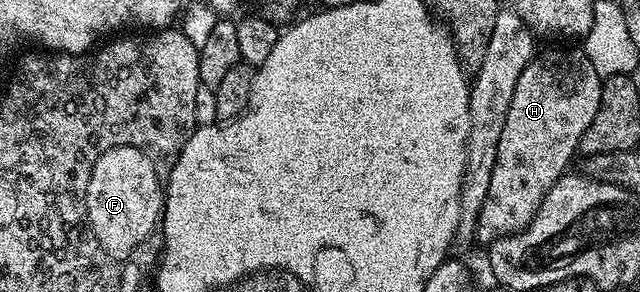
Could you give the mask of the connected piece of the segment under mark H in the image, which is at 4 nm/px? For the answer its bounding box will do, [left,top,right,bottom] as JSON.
[476,49,603,244]

